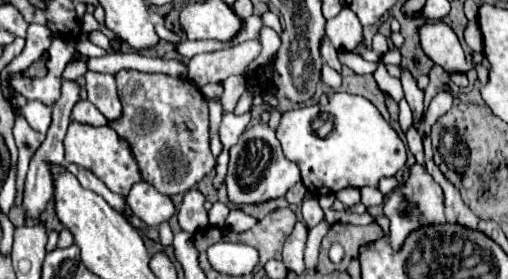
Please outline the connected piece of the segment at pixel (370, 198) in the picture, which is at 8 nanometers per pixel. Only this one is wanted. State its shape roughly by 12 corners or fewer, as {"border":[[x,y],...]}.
{"border":[[364,187],[362,203],[376,207],[384,201],[378,189]]}

